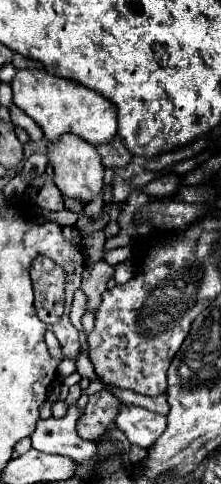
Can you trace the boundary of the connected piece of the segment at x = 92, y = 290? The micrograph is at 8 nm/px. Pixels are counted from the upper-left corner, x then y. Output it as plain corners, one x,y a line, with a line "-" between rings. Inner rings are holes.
99,261
95,265
89,265
83,271
83,283
81,289
87,293
87,309
99,309
101,295
105,291
105,285
109,279
113,279
115,267
107,261

